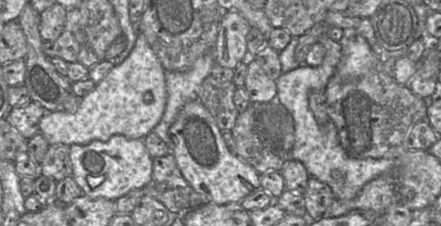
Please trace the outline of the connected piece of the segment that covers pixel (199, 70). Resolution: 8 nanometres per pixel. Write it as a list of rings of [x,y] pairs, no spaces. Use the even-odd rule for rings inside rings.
[[[215,50],[199,57],[191,69],[185,72],[165,70],[167,101],[160,122],[153,129],[169,147],[172,153],[172,140],[169,128],[182,107],[189,101],[199,99],[199,93],[204,79],[211,74],[215,64]]]

